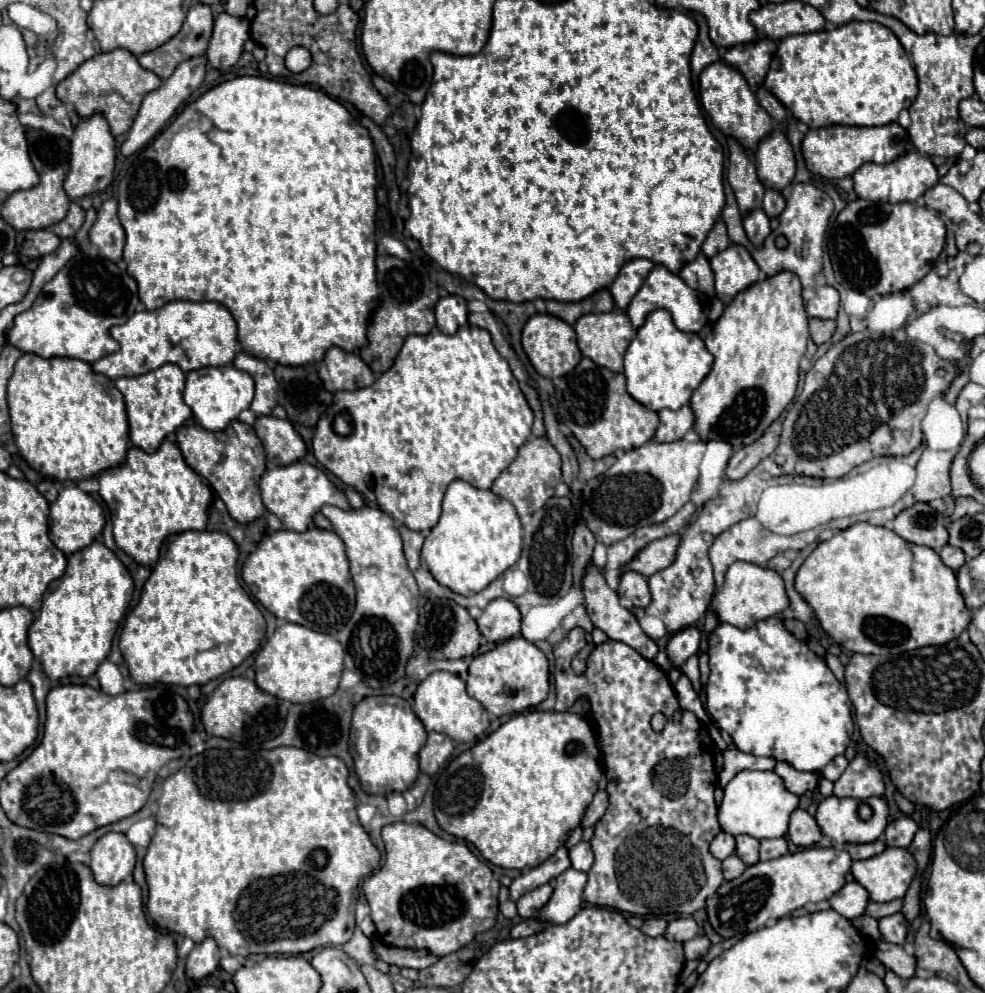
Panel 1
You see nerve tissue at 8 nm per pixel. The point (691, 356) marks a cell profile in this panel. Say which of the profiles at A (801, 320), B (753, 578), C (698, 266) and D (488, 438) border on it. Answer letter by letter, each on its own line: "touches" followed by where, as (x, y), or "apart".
A: touches (708, 372)
B: apart
C: apart
D: apart

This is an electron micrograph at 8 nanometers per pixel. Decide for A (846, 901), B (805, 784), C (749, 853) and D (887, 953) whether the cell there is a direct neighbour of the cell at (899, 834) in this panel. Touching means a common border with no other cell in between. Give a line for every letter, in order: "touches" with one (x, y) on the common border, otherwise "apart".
A: apart
B: apart
C: apart
D: apart

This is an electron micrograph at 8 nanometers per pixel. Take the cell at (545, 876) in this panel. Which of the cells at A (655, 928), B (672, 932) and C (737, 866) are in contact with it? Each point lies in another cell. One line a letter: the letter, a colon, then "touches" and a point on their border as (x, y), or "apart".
A: apart
B: apart
C: apart

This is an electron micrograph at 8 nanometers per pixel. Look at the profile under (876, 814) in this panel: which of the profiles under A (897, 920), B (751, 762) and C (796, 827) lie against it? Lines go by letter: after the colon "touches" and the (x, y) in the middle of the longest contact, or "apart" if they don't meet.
A: apart
B: apart
C: touches (818, 825)

